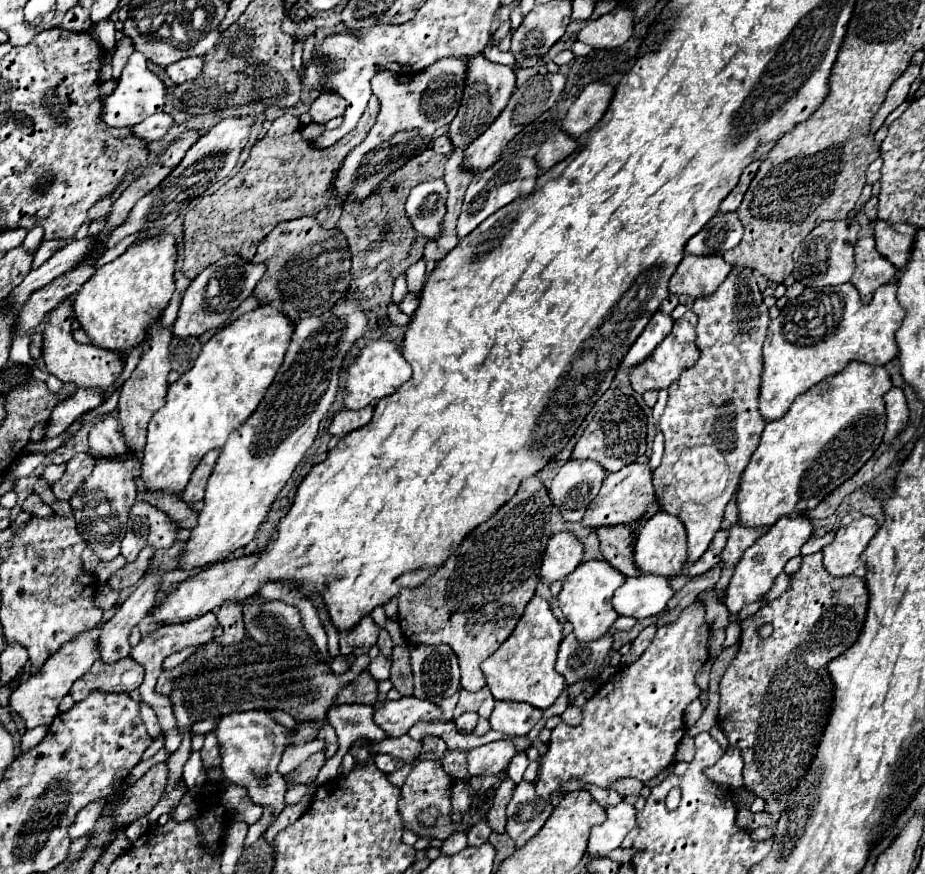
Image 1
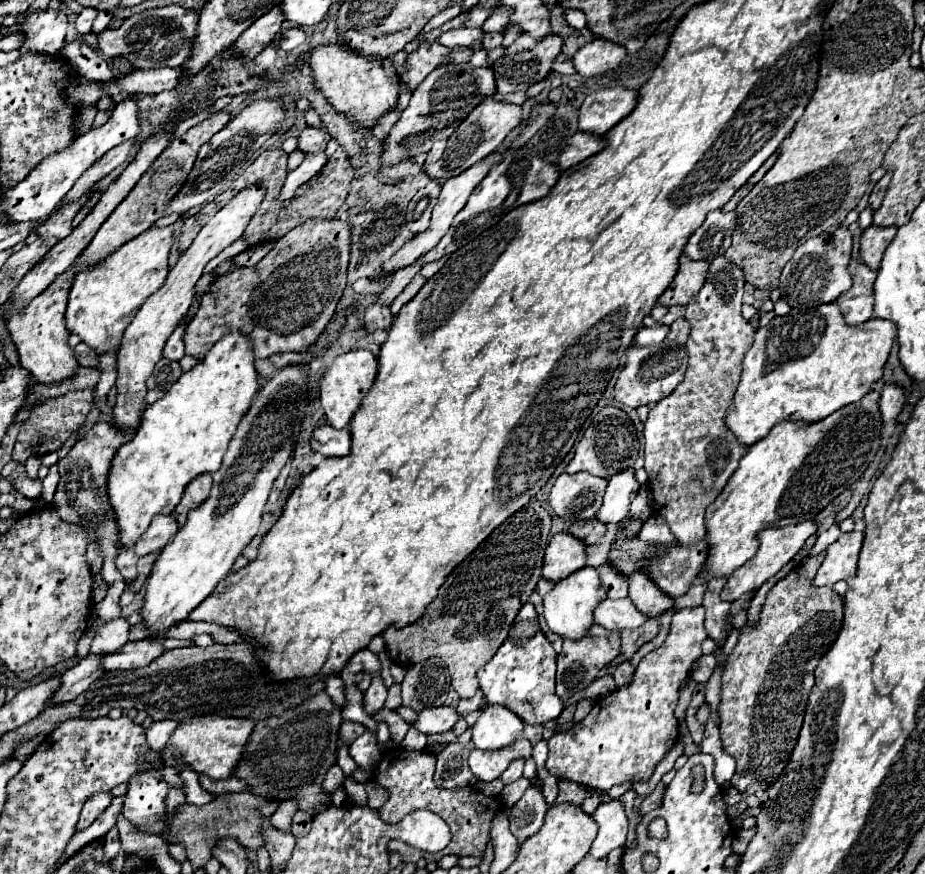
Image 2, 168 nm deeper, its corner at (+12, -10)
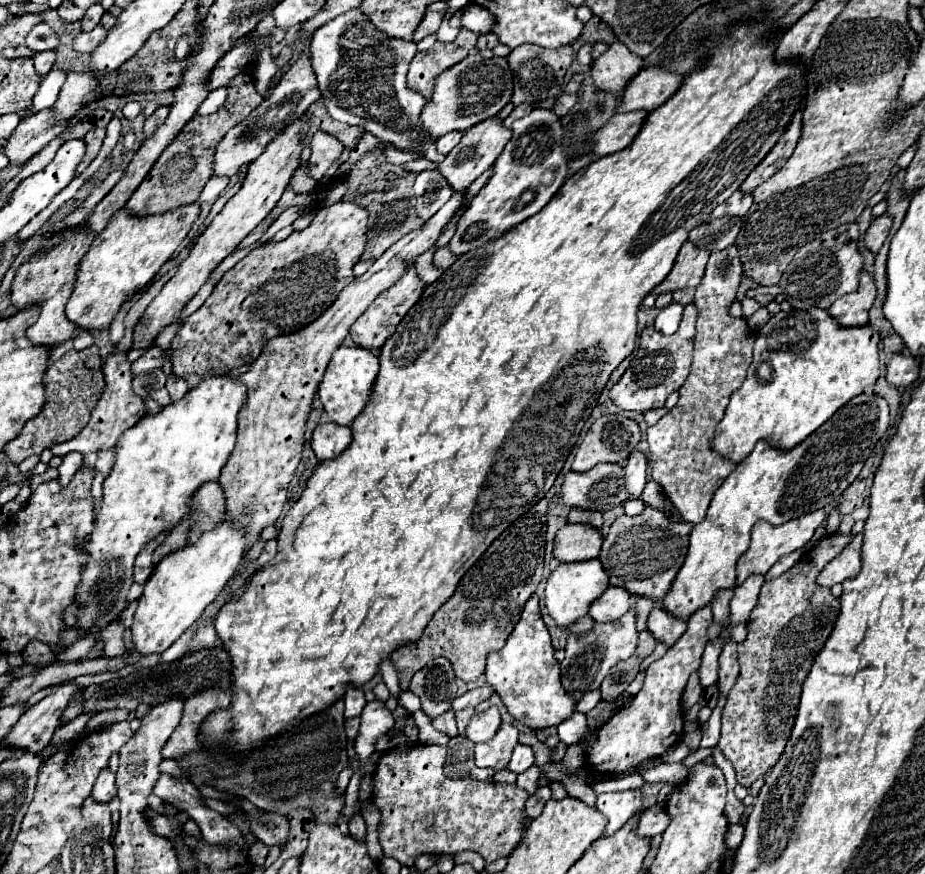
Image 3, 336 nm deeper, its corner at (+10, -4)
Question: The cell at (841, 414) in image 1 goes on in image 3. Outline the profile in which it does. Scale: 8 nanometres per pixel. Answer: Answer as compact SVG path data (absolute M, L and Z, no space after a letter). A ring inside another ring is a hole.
M860 394L858 398L854 398L854 402L846 402L846 406L842 406L842 410L838 410L838 414L834 414L834 418L830 418L830 422L824 422L810 438L802 440L798 446L794 446L790 450L780 450L780 448L772 446L770 442L760 440L756 444L756 448L734 468L734 472L730 472L730 476L714 492L706 520L702 520L700 524L696 524L692 528L686 560L684 560L670 592L662 600L662 606L670 614L674 614L682 620L688 620L694 610L710 604L716 590L734 588L736 586L734 584L736 582L736 562L750 546L752 526L758 520L766 520L770 524L784 524L792 518L798 518L808 512L828 508L830 504L834 504L842 496L842 492L858 478L866 458L870 456L876 442L882 438L886 428L888 428L888 402L878 394Z

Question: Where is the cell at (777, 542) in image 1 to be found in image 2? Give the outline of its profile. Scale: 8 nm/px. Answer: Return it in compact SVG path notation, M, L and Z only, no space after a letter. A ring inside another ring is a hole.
M802 522L802 524L796 524L796 526L784 526L784 528L766 528L762 532L758 532L758 540L760 540L760 548L758 552L746 562L742 564L740 568L736 568L736 572L732 572L732 576L728 578L726 586L724 586L724 600L728 602L734 602L738 600L742 594L746 592L752 592L752 590L758 590L768 578L772 578L782 566L786 566L794 556L796 552L804 546L804 542L816 534L818 526L816 522Z

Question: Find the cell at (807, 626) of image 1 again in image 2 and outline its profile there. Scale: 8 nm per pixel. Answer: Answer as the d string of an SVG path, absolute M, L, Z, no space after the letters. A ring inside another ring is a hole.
M822 552L818 556L802 560L786 578L776 582L776 586L768 592L762 604L762 612L756 626L746 624L742 628L738 642L726 662L722 674L722 704L718 714L722 720L722 748L736 760L736 774L732 776L732 786L736 786L738 792L756 794L768 790L768 786L788 764L804 720L808 694L814 686L814 668L820 658L830 650L842 628L844 600L832 588L812 586L812 578L816 576L824 556L826 554Z

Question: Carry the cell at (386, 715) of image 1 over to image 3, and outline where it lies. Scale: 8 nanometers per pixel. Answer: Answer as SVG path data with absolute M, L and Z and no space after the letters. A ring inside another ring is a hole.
M484 686L484 688L476 688L476 690L468 690L466 694L462 694L460 698L456 698L454 702L452 702L452 712L456 714L456 712L460 712L460 710L464 710L464 708L468 708L468 706L472 706L472 708L476 708L482 700L486 700L486 698L490 698L494 694L494 690L490 688L490 686Z

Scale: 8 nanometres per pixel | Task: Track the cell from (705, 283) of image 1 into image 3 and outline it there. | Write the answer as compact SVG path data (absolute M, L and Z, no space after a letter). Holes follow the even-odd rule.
M686 242L680 248L680 254L676 258L676 264L674 264L670 276L666 276L666 280L660 286L656 286L652 292L658 296L664 292L696 288L698 282L702 280L708 256L710 256L708 250L698 250L690 242Z

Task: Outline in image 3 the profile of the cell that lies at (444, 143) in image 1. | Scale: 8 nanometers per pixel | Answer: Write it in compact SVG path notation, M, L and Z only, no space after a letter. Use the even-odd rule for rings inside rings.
M450 132L450 134L444 134L442 138L438 138L436 140L436 150L440 152L440 154L448 154L458 142L460 142L460 138L462 138L462 134L460 132Z

